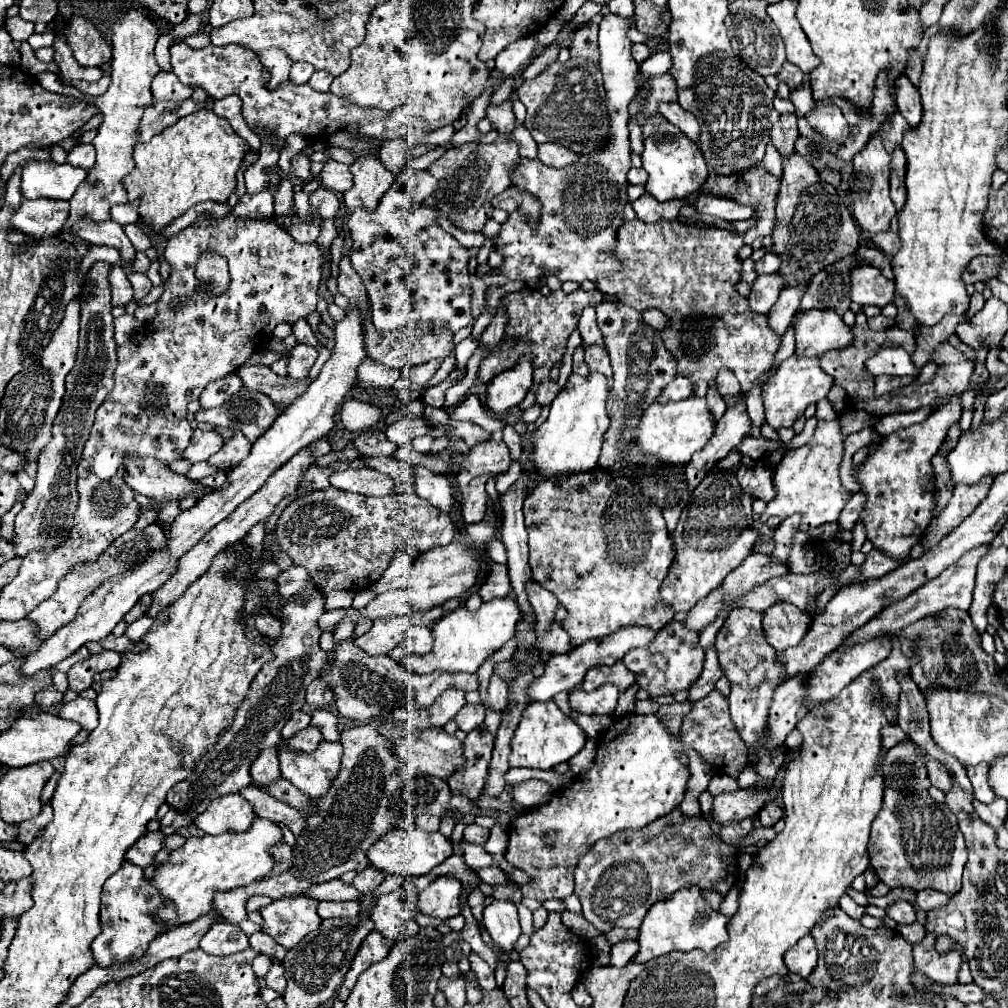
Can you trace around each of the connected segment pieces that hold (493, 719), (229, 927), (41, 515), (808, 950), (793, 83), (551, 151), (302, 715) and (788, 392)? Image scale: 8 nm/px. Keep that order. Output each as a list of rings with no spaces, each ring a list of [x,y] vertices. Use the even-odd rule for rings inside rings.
[[[486,708],[486,716],[484,725],[488,731],[493,735],[493,741],[495,743],[497,732],[501,724],[501,714]]]
[[[232,923],[212,925],[212,929],[200,939],[200,949],[208,955],[234,955],[244,951],[248,945],[248,935]]]
[[[96,263],[88,273],[88,277],[94,281],[94,287],[90,289],[92,295],[88,295],[86,301],[82,303],[78,359],[76,359],[76,365],[70,371],[70,375],[66,377],[66,393],[62,397],[62,409],[58,411],[58,417],[54,419],[54,425],[52,425],[52,441],[46,445],[46,449],[38,457],[36,487],[34,487],[32,495],[26,497],[24,507],[20,509],[20,513],[16,515],[16,521],[14,521],[14,533],[16,535],[10,539],[10,543],[14,545],[16,557],[26,557],[26,553],[32,551],[32,549],[56,549],[66,539],[66,533],[70,533],[70,529],[74,527],[74,513],[76,513],[76,507],[78,507],[76,467],[78,467],[84,443],[90,437],[90,429],[92,429],[92,423],[94,423],[94,413],[102,405],[102,401],[106,399],[106,395],[110,393],[110,389],[114,385],[114,365],[118,363],[116,357],[114,357],[116,343],[112,339],[114,327],[112,327],[112,315],[110,315],[112,303],[110,303],[110,285],[108,285],[110,267],[112,265],[108,265],[108,263]]]
[[[810,935],[802,937],[796,947],[784,953],[784,963],[790,969],[790,973],[796,973],[804,979],[816,969],[816,961],[818,961],[818,951]]]
[[[784,61],[782,69],[780,69],[780,73],[778,73],[778,79],[780,79],[780,81],[784,81],[784,83],[788,83],[788,87],[790,87],[790,89],[796,89],[796,87],[800,87],[800,85],[802,85],[804,73],[802,73],[796,65],[792,65],[792,63]]]
[[[542,143],[538,145],[538,159],[544,163],[544,165],[550,165],[550,167],[566,167],[566,165],[572,165],[576,161],[576,153],[558,145],[558,143]]]
[[[294,711],[292,717],[288,719],[288,723],[282,729],[282,739],[294,737],[298,731],[306,729],[308,725],[310,725],[310,713],[306,713],[306,711]]]
[[[788,357],[782,361],[778,371],[774,373],[772,379],[766,381],[762,389],[762,399],[764,399],[764,417],[766,423],[772,429],[780,427],[792,427],[796,419],[800,419],[810,403],[818,403],[828,395],[832,389],[832,377],[820,369],[818,357]]]

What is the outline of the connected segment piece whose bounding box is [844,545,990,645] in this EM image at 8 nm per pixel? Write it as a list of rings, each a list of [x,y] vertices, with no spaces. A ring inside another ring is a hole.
[[[980,545],[978,549],[970,549],[970,553],[966,553],[966,557],[960,557],[954,565],[950,565],[948,569],[944,569],[938,577],[930,579],[926,585],[918,587],[914,593],[910,593],[908,597],[894,601],[892,605],[888,605],[886,609],[882,609],[882,613],[878,613],[872,621],[868,621],[866,625],[862,625],[860,629],[856,629],[846,641],[844,645],[852,645],[852,643],[864,643],[880,633],[900,633],[904,627],[912,625],[918,619],[924,619],[932,613],[938,613],[946,607],[958,607],[962,611],[970,609],[972,603],[972,591],[974,591],[974,579],[976,579],[976,567],[978,561],[982,557],[982,553],[986,553],[986,549],[990,549],[990,545]]]

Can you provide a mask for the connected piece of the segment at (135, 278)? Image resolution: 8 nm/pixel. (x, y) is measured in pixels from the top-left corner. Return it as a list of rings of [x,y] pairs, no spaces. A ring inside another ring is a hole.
[[[130,271],[128,279],[130,279],[130,285],[132,285],[132,289],[134,290],[134,299],[137,301],[143,299],[149,293],[150,287],[152,287],[150,279],[144,273]]]

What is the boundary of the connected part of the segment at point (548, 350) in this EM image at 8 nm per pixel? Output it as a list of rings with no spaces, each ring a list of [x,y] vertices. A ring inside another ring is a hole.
[[[522,289],[518,293],[508,293],[502,299],[502,305],[504,305],[506,315],[508,315],[504,337],[510,337],[510,341],[516,341],[516,343],[514,345],[506,345],[506,349],[500,349],[498,353],[490,353],[490,357],[486,357],[484,363],[480,365],[478,379],[482,383],[486,383],[488,375],[502,373],[502,371],[514,367],[516,361],[520,361],[520,357],[530,355],[532,357],[532,365],[534,365],[532,391],[536,393],[536,403],[540,407],[548,407],[552,403],[552,399],[558,395],[558,391],[564,389],[556,381],[550,379],[550,369],[566,353],[568,337],[576,331],[578,319],[582,315],[582,309],[588,307],[588,305],[596,307],[602,301],[604,301],[604,293],[600,293],[598,289],[592,289],[592,291],[578,289],[578,291],[568,293],[568,295],[564,291],[552,291],[550,295],[542,295],[538,289]]]

